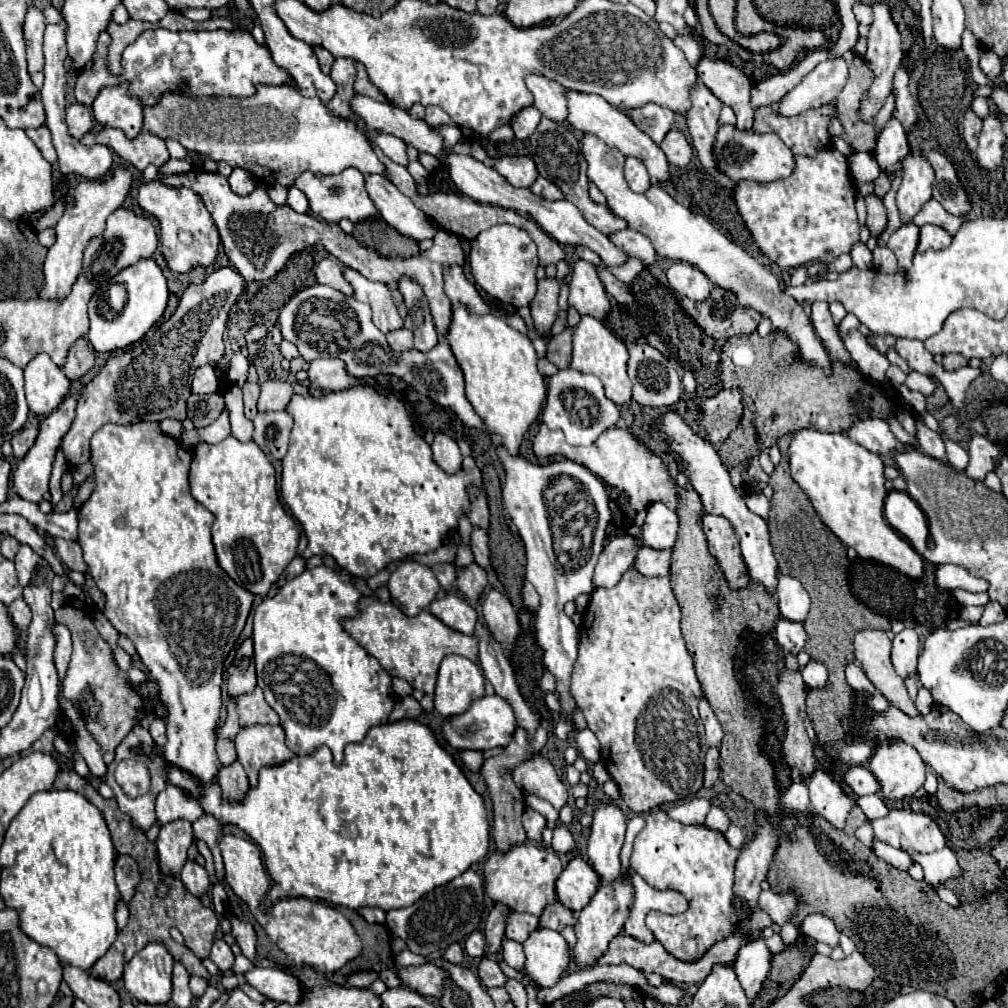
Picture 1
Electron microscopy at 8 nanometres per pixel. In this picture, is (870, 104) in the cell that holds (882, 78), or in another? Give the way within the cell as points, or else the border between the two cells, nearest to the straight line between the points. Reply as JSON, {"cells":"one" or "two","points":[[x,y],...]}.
{"cells":"one","points":[[876,91]]}

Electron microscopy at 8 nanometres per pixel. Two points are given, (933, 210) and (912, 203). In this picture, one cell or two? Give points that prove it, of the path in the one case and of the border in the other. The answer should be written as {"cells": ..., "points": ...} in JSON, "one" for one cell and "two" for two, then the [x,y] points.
{"cells":"two","points":[[911,223],[911,221],[920,213],[920,210],[922,210],[924,204],[926,204],[926,202],[928,202],[928,200],[931,200],[933,197]]}

